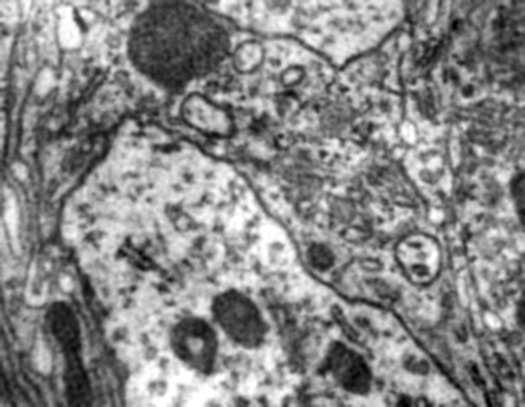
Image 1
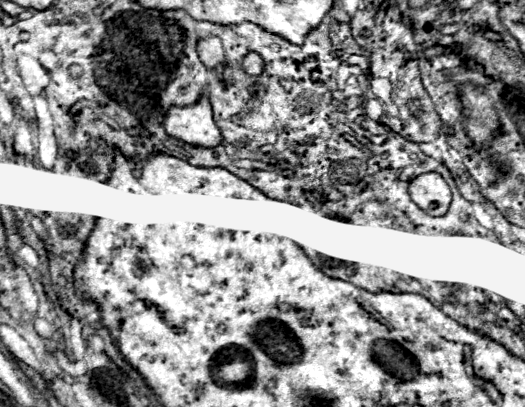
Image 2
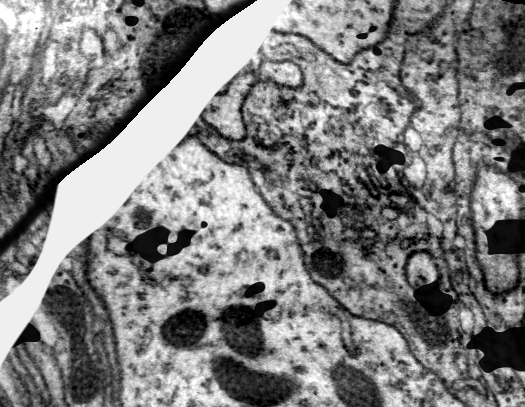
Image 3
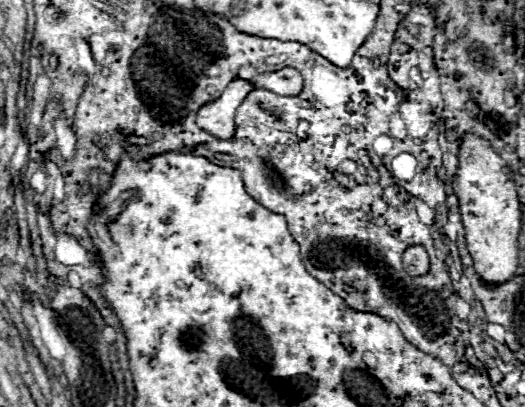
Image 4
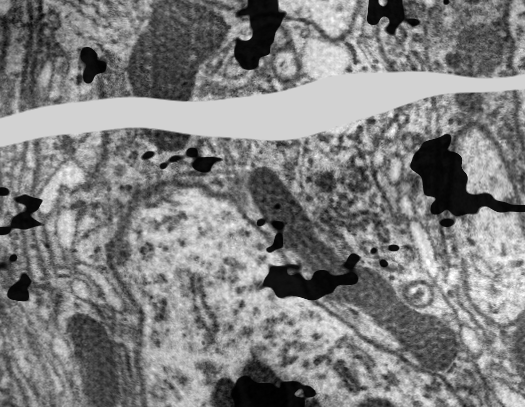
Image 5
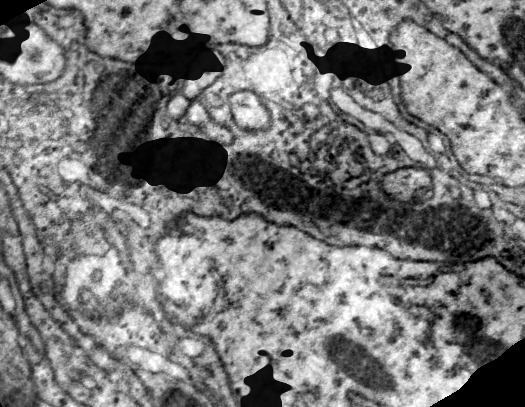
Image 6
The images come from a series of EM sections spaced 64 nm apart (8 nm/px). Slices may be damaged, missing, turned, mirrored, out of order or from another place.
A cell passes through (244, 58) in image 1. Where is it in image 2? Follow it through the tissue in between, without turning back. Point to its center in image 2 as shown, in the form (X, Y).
(212, 51)

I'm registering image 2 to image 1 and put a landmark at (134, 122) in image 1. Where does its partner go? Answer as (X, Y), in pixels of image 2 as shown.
(118, 145)

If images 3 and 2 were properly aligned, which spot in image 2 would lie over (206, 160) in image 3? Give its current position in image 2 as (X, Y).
(189, 174)

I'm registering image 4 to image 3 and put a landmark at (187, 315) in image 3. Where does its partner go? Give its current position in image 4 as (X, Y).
(192, 322)

